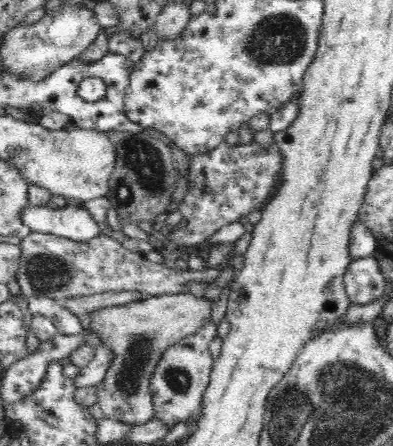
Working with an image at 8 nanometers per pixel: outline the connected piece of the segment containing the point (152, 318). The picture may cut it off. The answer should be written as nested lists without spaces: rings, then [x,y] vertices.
[[[190,293],[151,295],[144,300],[136,300],[126,304],[112,304],[106,308],[84,310],[90,316],[91,335],[100,338],[101,345],[108,350],[108,370],[100,384],[95,386],[97,403],[106,414],[105,418],[118,420],[126,425],[142,425],[156,417],[156,408],[153,403],[151,380],[158,366],[163,352],[169,347],[180,342],[184,337],[194,334],[200,324],[211,318],[210,299],[196,298]]]

